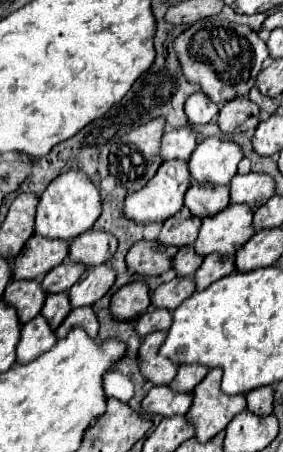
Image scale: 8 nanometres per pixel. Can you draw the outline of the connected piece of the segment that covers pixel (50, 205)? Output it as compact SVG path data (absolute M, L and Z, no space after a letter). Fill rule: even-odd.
M66 171L60 177L56 177L40 197L36 213L36 233L52 239L72 241L80 233L92 229L100 213L102 213L102 197L98 187L90 181L90 177L84 171Z

